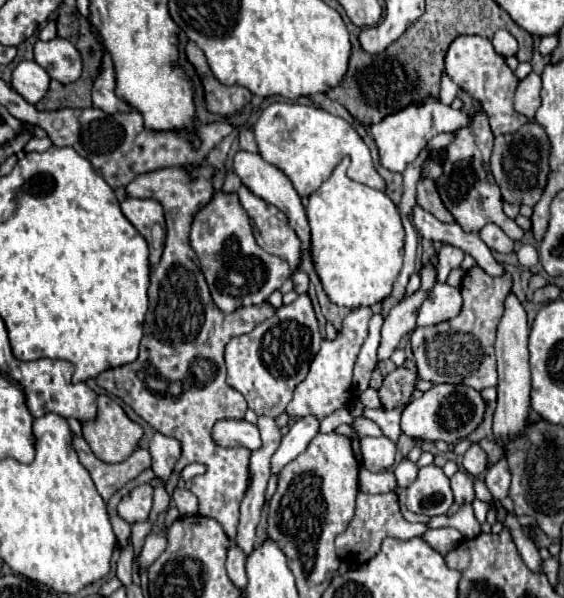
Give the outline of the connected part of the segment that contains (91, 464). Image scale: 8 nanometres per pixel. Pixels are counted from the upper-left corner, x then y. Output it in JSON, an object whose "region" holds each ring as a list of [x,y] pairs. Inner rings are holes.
{"region":[[[73,437],[73,447],[79,455],[79,461],[83,463],[83,467],[91,473],[91,479],[97,487],[97,491],[101,493],[103,501],[107,503],[111,499],[111,495],[115,491],[119,491],[125,483],[129,483],[131,479],[135,479],[139,473],[143,473],[145,469],[151,467],[151,455],[147,449],[137,449],[129,459],[125,459],[123,463],[117,465],[109,465],[101,459],[97,459],[93,455],[93,451],[89,449],[89,445],[85,443],[85,439],[81,437]]]}

